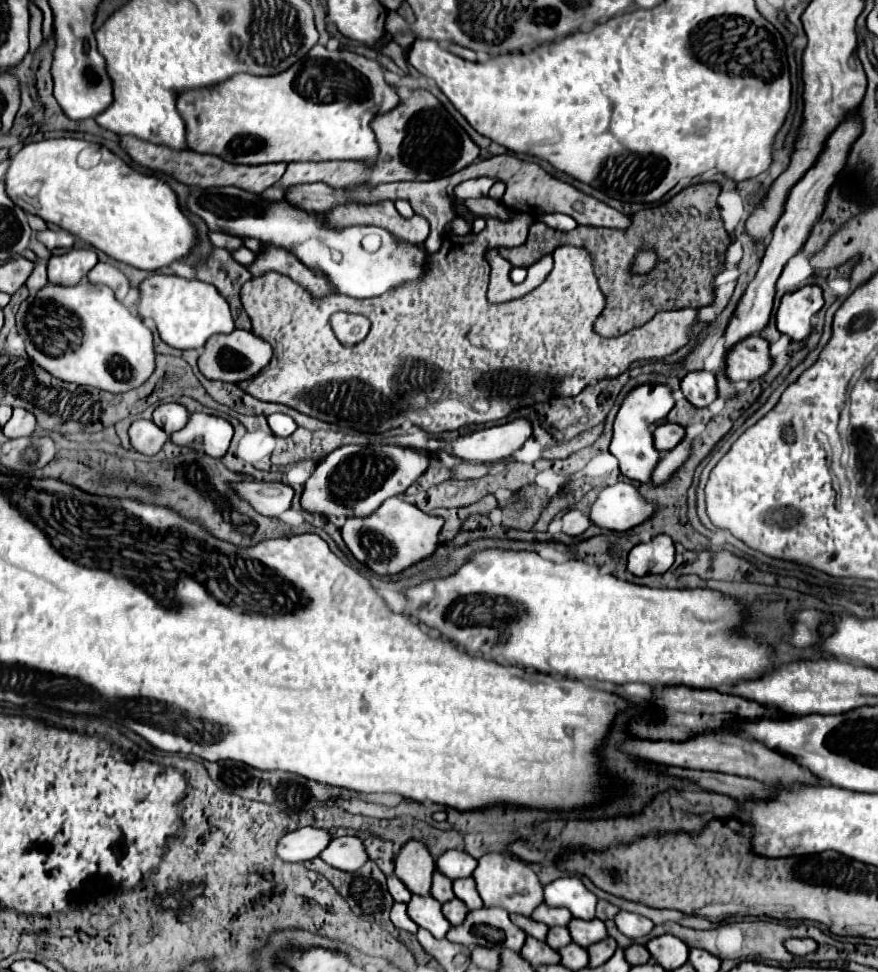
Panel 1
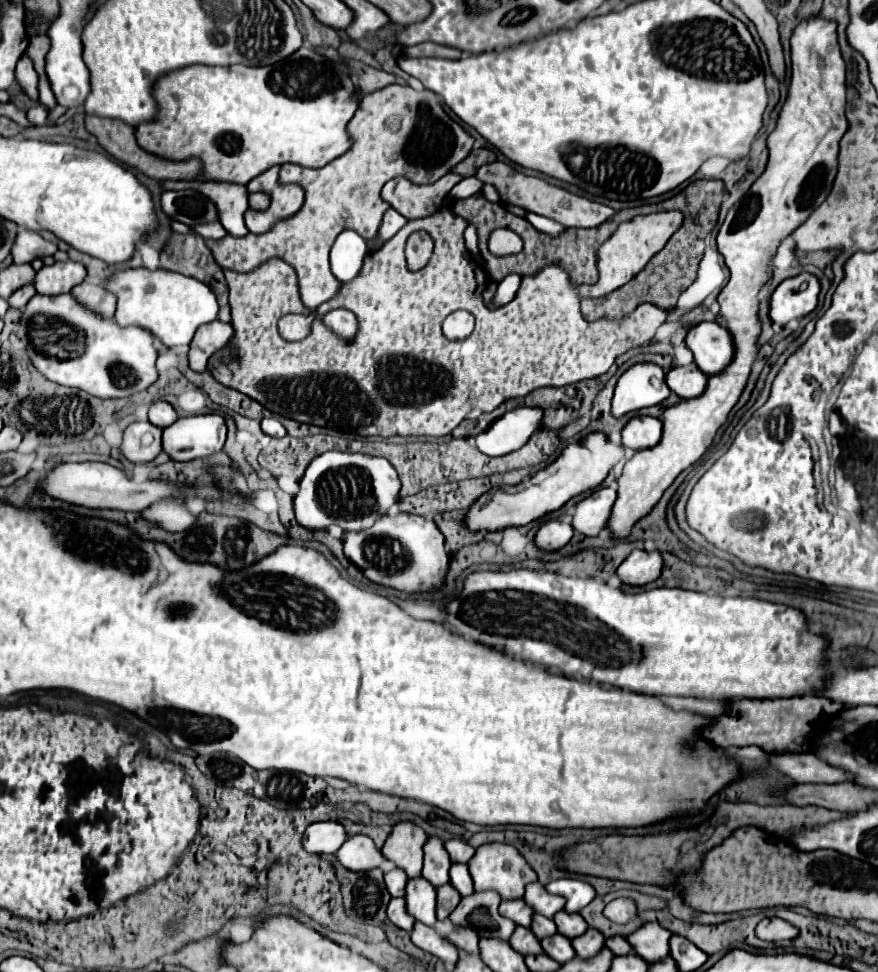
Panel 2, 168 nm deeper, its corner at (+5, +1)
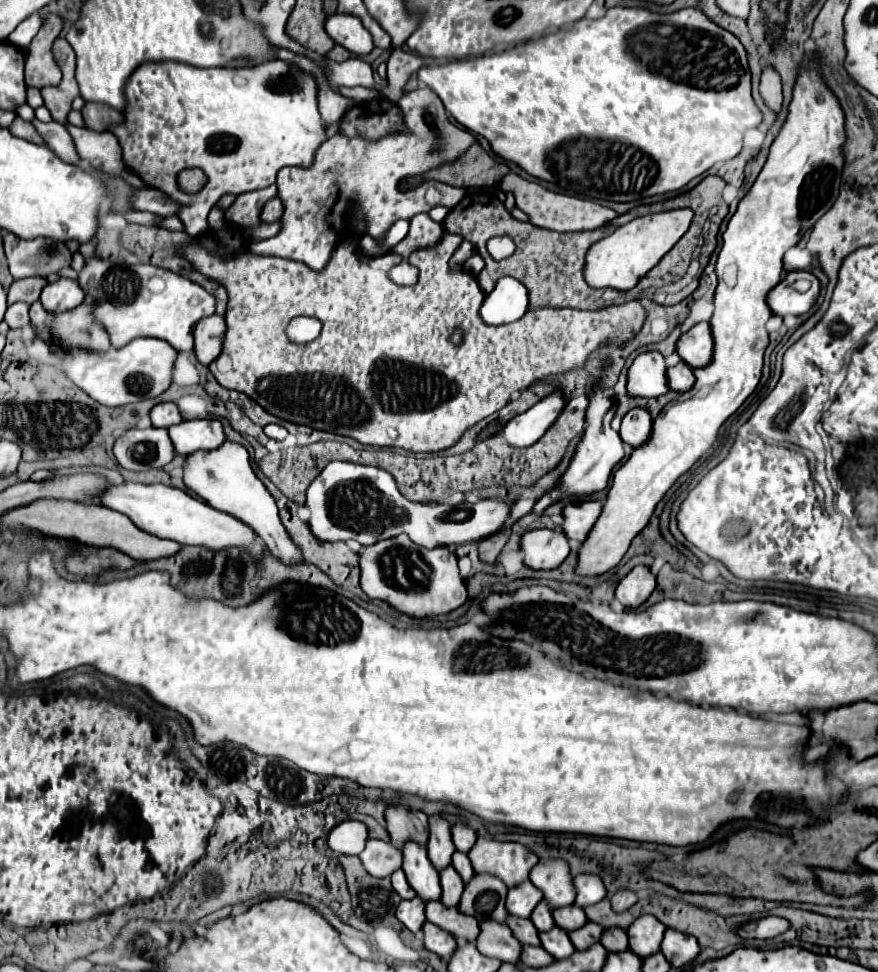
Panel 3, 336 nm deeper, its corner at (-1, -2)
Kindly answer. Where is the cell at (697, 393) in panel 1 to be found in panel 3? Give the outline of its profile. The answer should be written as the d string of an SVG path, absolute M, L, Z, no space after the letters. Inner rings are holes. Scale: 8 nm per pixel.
M686 362L676 364L674 368L668 368L668 386L676 392L688 392L694 386L694 372Z

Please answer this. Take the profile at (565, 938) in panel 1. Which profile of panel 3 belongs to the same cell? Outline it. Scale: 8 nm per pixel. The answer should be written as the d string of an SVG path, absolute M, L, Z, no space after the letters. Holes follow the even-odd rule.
M542 900L542 902L534 908L530 920L532 920L534 926L538 928L538 932L548 932L550 928L556 926L556 924L554 924L554 918L552 918L552 910L548 908L546 900Z

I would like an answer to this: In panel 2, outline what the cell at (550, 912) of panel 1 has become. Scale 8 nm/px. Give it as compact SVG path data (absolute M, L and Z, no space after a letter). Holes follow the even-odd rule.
M534 881L534 883L528 883L528 885L526 885L524 901L526 901L534 911L542 913L544 917L554 917L554 913L558 913L560 909L564 909L564 903L566 903L564 897L548 893L540 881Z

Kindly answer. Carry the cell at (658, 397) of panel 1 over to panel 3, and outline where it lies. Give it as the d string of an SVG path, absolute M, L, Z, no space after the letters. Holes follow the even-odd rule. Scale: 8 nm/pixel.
M644 352L636 356L628 368L626 390L630 398L658 398L670 392L666 364L660 352Z

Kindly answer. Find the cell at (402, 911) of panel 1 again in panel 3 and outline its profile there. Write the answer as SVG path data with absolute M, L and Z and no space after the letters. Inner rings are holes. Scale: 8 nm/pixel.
M416 896L412 900L402 900L398 910L396 910L396 918L410 930L410 932L418 932L422 928L422 924L426 922L424 916L424 902Z

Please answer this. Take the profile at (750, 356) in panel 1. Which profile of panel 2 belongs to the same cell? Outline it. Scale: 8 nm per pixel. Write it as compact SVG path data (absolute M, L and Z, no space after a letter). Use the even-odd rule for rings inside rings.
M714 321L692 327L686 335L686 347L694 353L694 363L702 373L720 373L734 357L730 333Z

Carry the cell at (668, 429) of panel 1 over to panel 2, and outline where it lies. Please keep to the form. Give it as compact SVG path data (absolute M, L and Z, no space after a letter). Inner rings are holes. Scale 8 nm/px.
M632 417L622 429L622 445L634 451L654 447L662 437L662 423L656 417Z

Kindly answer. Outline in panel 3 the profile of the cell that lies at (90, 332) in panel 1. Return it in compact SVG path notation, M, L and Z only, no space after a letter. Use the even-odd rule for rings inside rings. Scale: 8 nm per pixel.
M40 302L30 306L30 322L38 332L38 338L44 340L54 356L60 360L60 370L66 374L72 384L82 388L90 398L104 406L124 406L130 402L140 402L144 398L156 398L172 382L172 366L176 360L176 350L160 338L136 338L122 348L110 348L106 352L94 350L64 350L58 340L52 336L48 322L54 314L44 312Z

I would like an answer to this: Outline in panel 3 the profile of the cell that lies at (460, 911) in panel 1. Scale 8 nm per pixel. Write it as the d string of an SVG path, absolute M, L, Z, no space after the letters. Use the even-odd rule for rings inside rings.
M448 866L448 868L444 868L440 872L440 884L442 884L442 898L440 898L440 902L446 908L456 908L460 904L462 892L464 892L462 878L458 876L458 872L452 866Z

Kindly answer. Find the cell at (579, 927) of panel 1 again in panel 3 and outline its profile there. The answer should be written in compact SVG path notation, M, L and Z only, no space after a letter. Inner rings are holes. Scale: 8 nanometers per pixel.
M574 904L572 906L566 906L566 908L556 908L552 912L552 916L554 916L556 926L562 928L562 930L566 930L566 932L572 932L576 928L582 928L588 922L584 910L578 908L578 906L574 906Z

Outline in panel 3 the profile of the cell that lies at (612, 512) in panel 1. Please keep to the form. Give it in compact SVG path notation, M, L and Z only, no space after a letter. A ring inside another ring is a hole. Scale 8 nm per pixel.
M580 500L570 502L564 508L564 532L568 538L584 542L590 534L590 528L596 524L602 514L602 500Z

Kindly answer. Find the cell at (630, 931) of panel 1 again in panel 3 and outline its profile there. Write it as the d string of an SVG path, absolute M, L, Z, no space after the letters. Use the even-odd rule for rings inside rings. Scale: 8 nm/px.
M618 890L612 896L612 910L614 912L626 912L630 906L634 906L638 902L638 896L632 890Z

